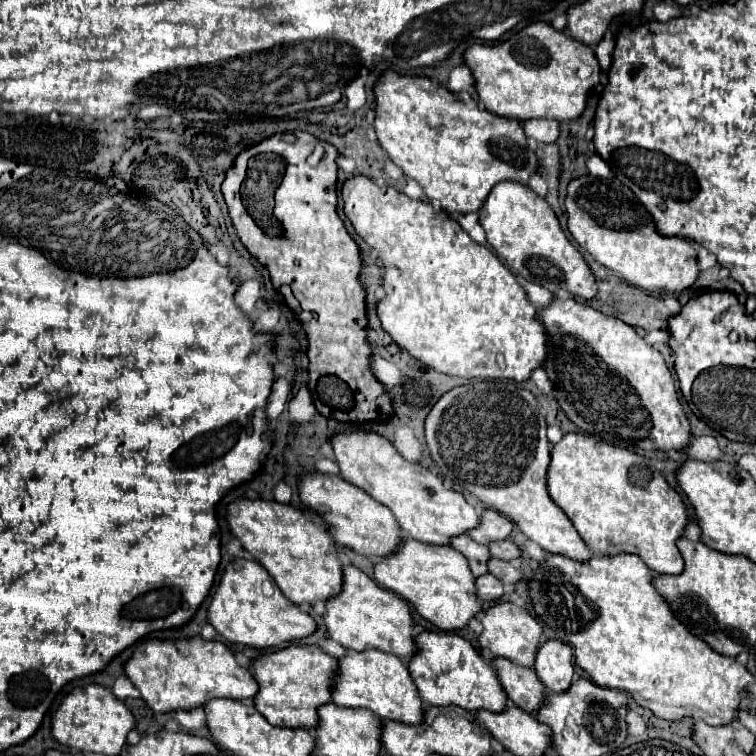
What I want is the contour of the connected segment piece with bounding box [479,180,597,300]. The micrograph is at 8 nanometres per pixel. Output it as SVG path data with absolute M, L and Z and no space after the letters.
M499 182L479 210L479 222L487 234L487 244L523 278L541 284L553 296L581 296L585 300L597 294L597 282L579 250L567 240L551 206L521 182Z

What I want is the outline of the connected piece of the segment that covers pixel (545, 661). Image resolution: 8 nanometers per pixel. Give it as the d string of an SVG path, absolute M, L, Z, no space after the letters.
M547 640L537 648L533 670L549 692L563 692L573 680L573 650L559 640Z

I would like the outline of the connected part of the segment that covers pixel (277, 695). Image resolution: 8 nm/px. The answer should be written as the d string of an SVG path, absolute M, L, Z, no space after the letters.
M291 644L255 658L251 666L253 678L259 684L259 692L253 696L255 708L273 726L313 728L317 722L317 704L331 702L331 676L335 670L335 658L325 654L319 646Z

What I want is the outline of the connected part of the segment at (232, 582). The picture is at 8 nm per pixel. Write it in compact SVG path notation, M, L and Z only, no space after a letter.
M235 558L233 564L225 568L223 578L227 580L223 580L223 584L215 590L207 618L225 640L253 648L281 648L283 642L309 636L315 630L313 618L287 600L265 568L261 568L255 560Z

